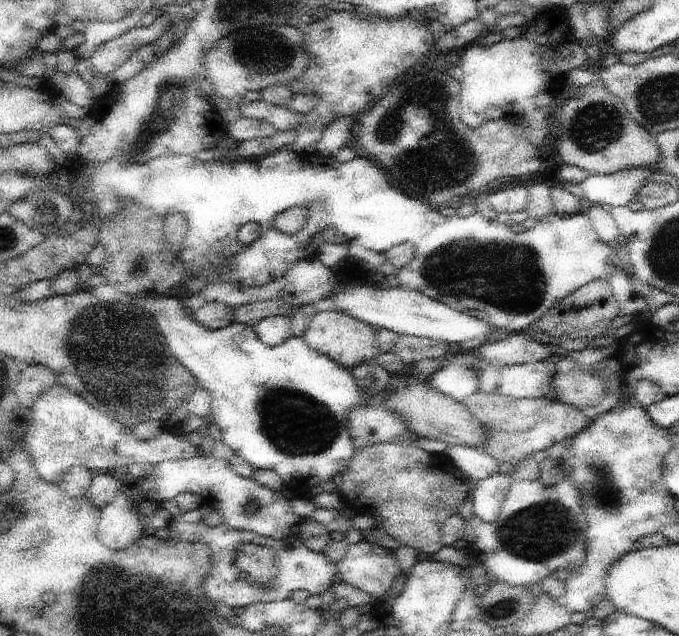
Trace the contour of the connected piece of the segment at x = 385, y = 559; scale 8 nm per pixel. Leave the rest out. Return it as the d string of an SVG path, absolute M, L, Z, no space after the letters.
M364 539L349 543L345 557L339 562L339 574L344 582L384 598L401 574L395 550L370 544Z

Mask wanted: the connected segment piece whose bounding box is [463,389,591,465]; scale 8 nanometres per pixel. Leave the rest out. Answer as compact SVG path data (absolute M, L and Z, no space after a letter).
M478 389L463 403L488 434L485 443L476 449L493 456L499 463L516 465L538 450L546 450L565 438L574 438L591 424L585 410L550 397L517 399L502 393L486 394Z

